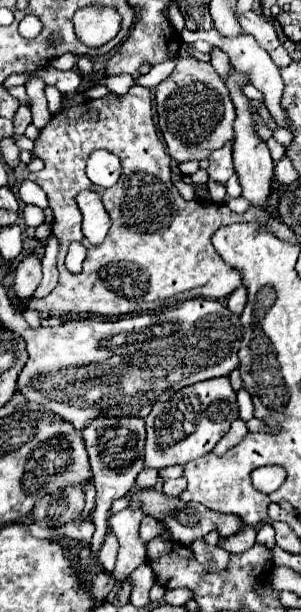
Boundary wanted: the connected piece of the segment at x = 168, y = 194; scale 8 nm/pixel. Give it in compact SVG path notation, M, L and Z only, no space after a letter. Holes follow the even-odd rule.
M134 85L124 97L120 95L106 95L102 99L90 101L86 99L84 103L76 107L62 109L56 113L50 123L40 131L40 137L34 141L34 151L36 155L44 161L44 169L38 173L30 173L28 179L38 183L46 195L50 209L54 211L54 223L52 223L52 233L60 241L60 251L58 251L58 271L60 271L60 281L56 289L46 295L44 299L26 299L28 309L36 309L40 313L54 313L54 315L64 315L64 313L96 313L104 317L118 317L118 315L128 315L128 313L150 313L158 311L166 306L170 297L176 295L176 299L183 301L193 298L222 299L228 297L236 287L240 287L240 273L226 265L222 257L216 253L212 247L210 237L214 235L216 229L232 223L242 223L248 219L256 219L260 223L272 221L270 215L266 215L260 207L250 205L250 209L242 215L230 211L228 205L224 203L198 203L196 199L186 201L180 197L178 189L172 183L172 173L170 173L170 157L166 155L164 145L158 139L156 125L152 119L152 97L150 89ZM94 149L106 149L122 159L122 177L120 181L110 187L110 189L100 189L98 185L92 185L90 179L86 177L86 161L88 155ZM92 189L98 191L102 197L102 203L112 219L110 235L102 245L92 245L86 241L86 237L80 231L80 211L76 205L76 195L78 191ZM72 241L84 243L88 249L88 257L84 261L84 271L80 275L68 273L64 267L64 257L68 251L68 245Z

